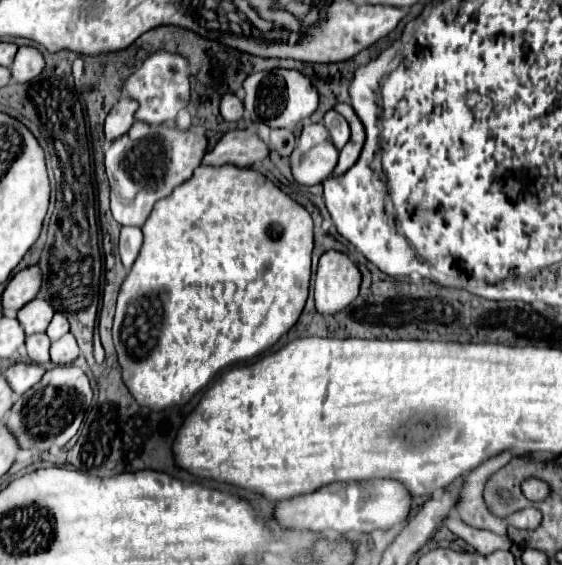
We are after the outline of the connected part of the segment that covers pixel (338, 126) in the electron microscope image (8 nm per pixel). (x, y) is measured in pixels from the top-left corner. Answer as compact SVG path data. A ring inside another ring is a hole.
M329 110L323 118L323 124L329 130L329 138L331 138L333 146L337 150L341 150L349 140L349 126L347 126L345 118L341 114L337 114L335 110Z

